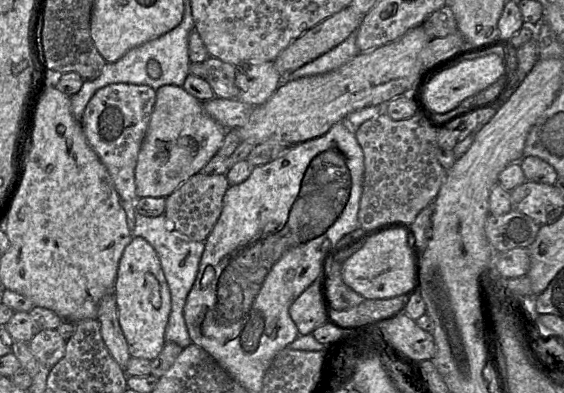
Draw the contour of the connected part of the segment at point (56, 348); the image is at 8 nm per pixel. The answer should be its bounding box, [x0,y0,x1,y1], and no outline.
[30,329,66,368]

